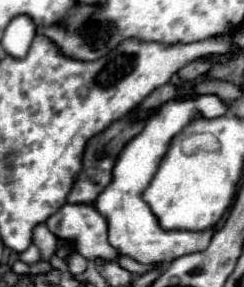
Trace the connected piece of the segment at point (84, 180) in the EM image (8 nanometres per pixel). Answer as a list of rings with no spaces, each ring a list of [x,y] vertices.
[[[137,108],[137,110],[129,112],[127,116],[115,120],[111,126],[107,126],[103,132],[95,134],[95,136],[87,142],[85,152],[83,152],[81,172],[77,174],[75,184],[73,184],[73,190],[71,190],[69,196],[67,196],[67,202],[69,202],[69,204],[93,204],[93,202],[97,200],[97,196],[101,194],[101,190],[105,190],[105,186],[107,186],[107,184],[111,182],[111,178],[113,178],[111,172],[113,172],[113,166],[115,166],[119,154],[123,152],[123,148],[127,146],[127,142],[129,142],[131,138],[135,138],[135,136],[143,130],[143,126],[147,124],[147,120],[149,120],[155,112],[157,112],[157,110],[151,110],[151,112],[147,112],[145,116],[139,118],[139,108]]]

